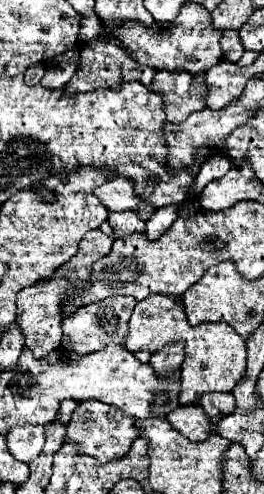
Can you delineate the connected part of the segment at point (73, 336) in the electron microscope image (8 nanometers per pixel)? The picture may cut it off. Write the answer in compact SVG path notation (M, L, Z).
M109 296L97 304L89 304L79 308L75 314L63 320L63 340L61 346L69 352L77 354L91 354L101 350L107 342L117 342L119 346L125 344L125 334L127 334L127 324L133 314L137 300L129 296Z

